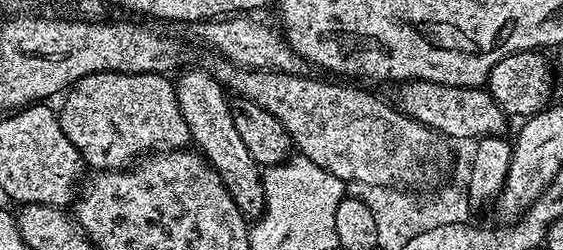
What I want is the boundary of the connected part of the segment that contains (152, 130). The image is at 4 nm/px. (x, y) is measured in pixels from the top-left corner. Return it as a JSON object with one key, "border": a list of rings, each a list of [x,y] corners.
{"border":[[[91,73],[85,77],[79,77],[73,85],[63,94],[64,106],[59,106],[58,116],[60,126],[66,135],[66,139],[70,139],[70,143],[74,143],[74,147],[80,152],[80,158],[84,160],[85,166],[92,171],[115,171],[125,168],[133,159],[139,158],[141,155],[147,155],[153,151],[163,151],[166,149],[179,149],[189,144],[188,128],[180,114],[178,107],[178,99],[176,98],[176,87],[171,80],[163,73]]]}

